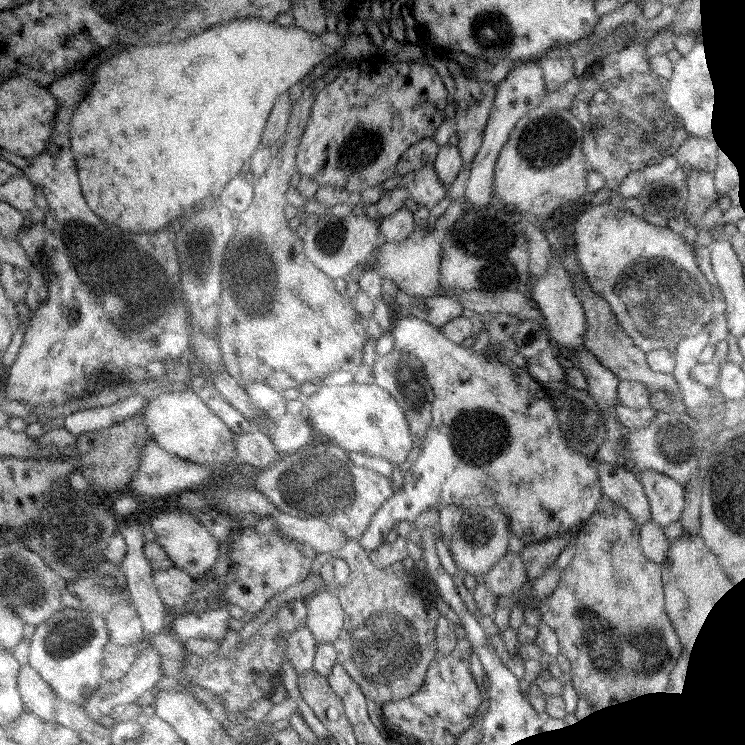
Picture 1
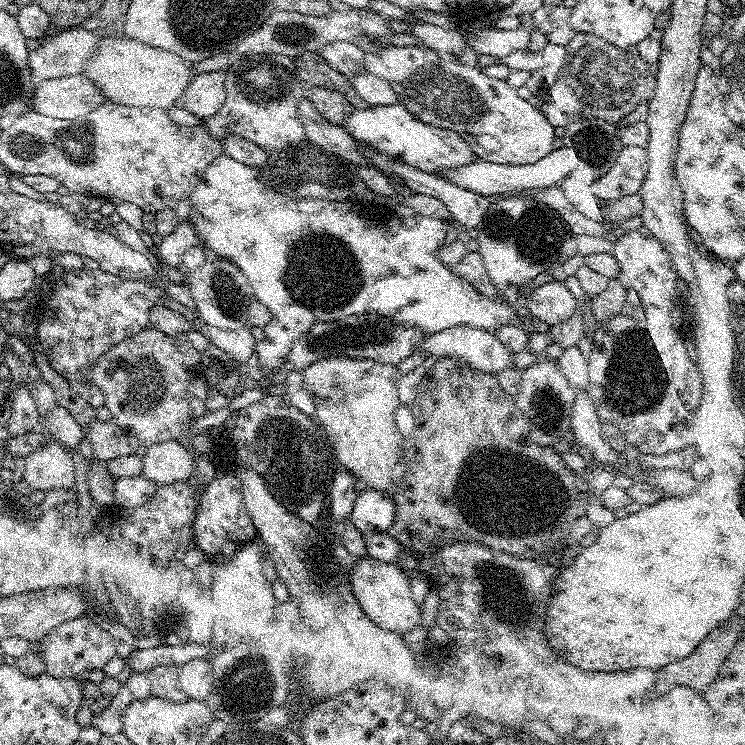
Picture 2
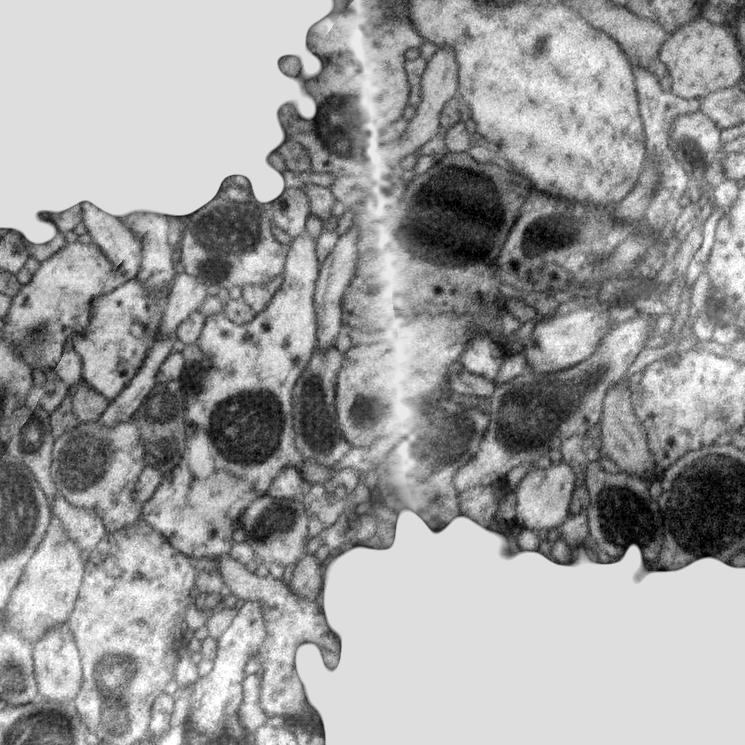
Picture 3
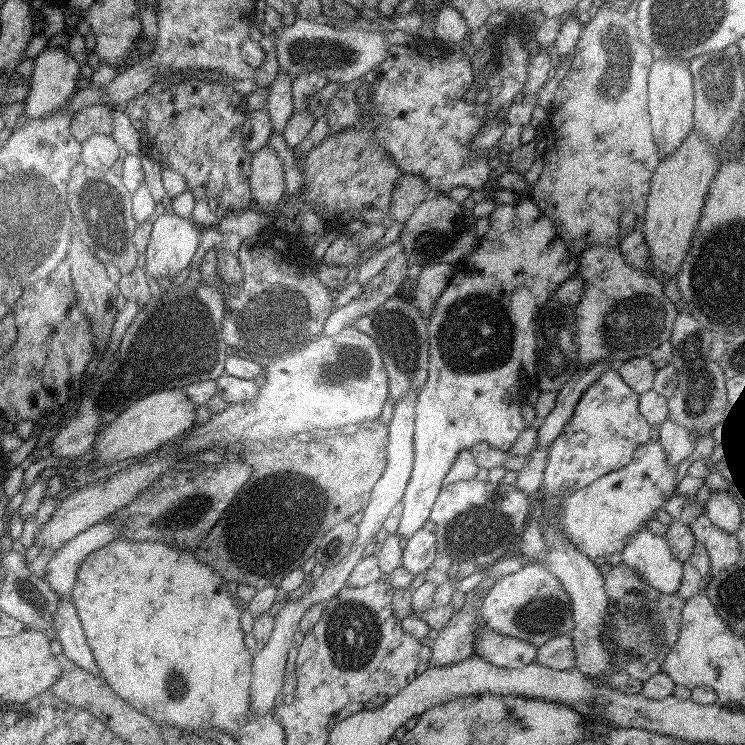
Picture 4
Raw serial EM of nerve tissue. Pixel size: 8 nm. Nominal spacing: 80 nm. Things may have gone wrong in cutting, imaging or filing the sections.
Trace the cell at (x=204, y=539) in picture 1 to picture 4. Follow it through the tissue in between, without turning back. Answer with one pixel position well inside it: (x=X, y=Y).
(x=171, y=242)

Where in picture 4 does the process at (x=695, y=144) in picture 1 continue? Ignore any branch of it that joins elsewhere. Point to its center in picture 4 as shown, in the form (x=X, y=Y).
(x=695, y=573)

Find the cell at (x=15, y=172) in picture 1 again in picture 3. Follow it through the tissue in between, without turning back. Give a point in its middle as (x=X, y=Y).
(x=731, y=107)

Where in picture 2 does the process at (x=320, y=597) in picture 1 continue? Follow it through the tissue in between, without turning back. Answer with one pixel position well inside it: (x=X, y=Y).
(x=166, y=464)

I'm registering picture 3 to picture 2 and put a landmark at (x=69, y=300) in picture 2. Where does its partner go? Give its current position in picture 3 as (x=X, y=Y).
(x=295, y=690)

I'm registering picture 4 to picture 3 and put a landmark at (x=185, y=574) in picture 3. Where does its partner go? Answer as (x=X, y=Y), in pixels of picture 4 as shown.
(x=544, y=192)

